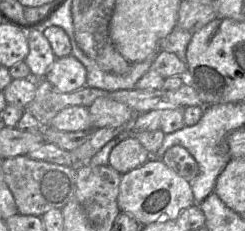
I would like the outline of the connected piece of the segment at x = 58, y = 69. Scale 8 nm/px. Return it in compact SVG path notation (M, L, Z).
M73 55L56 58L44 79L62 93L73 92L86 85L86 69Z

